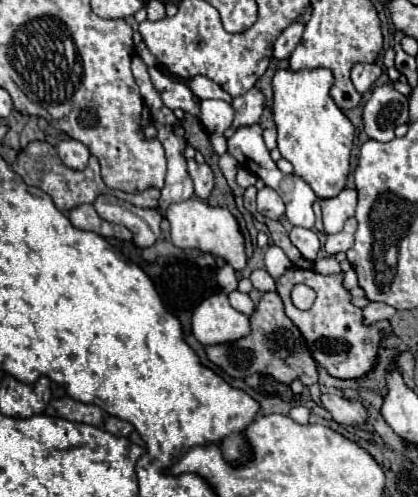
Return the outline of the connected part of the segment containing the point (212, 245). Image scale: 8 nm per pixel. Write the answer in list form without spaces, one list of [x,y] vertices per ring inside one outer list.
[[[190,198],[178,204],[172,204],[166,212],[166,218],[170,222],[170,234],[172,242],[178,248],[198,248],[202,252],[208,252],[212,256],[220,256],[224,262],[228,262],[236,272],[242,272],[246,266],[246,246],[244,236],[240,232],[238,220],[232,216],[230,210],[220,206],[210,206],[200,198]]]

